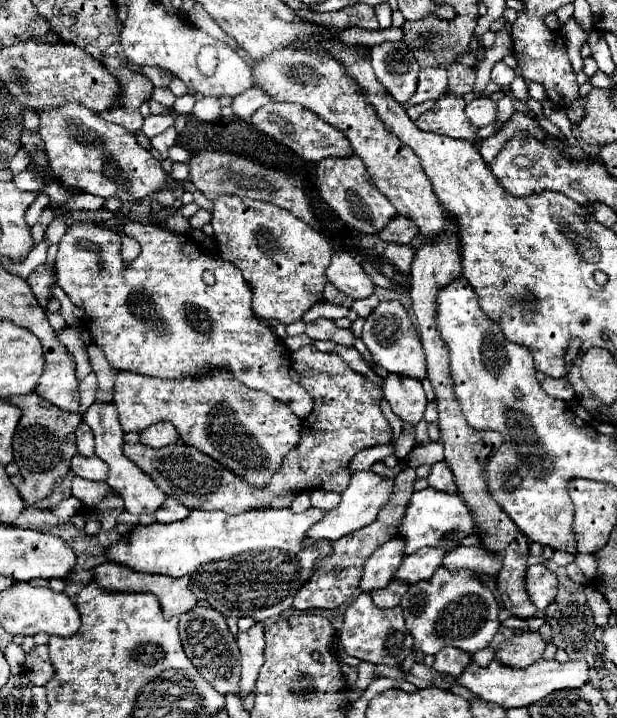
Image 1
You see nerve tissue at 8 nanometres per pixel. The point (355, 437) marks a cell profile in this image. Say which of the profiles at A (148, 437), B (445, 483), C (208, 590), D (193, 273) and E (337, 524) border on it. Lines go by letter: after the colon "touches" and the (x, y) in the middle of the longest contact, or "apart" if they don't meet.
A: touches (161, 447)
B: apart
C: touches (240, 512)
D: touches (311, 398)
E: touches (348, 482)

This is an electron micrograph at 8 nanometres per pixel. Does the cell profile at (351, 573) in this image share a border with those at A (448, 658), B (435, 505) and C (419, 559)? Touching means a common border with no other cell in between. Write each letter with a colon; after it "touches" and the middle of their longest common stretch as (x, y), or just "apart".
A: apart
B: touches (405, 512)
C: apart

